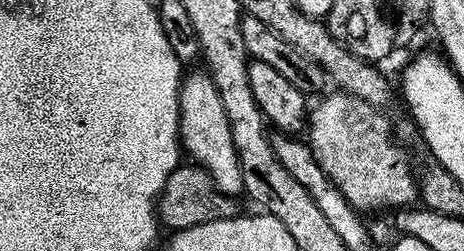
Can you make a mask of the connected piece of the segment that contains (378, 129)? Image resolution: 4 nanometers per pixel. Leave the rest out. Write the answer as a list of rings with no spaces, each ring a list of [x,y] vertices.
[[[327,92],[321,98],[323,101],[308,113],[308,144],[324,175],[357,211],[397,211],[413,206],[419,200],[416,173],[410,170],[409,159],[394,142],[389,123],[375,106],[366,104],[353,93],[333,92]]]

